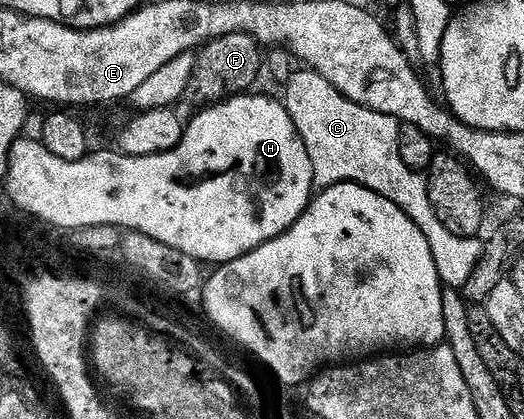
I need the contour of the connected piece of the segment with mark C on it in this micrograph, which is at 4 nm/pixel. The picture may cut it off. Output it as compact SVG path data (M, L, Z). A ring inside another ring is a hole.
M291 71L284 85L284 103L308 150L308 158L312 158L315 189L331 188L337 184L359 184L380 194L387 204L420 226L424 238L428 238L432 246L443 285L461 290L480 258L483 241L452 234L444 222L436 218L436 210L432 210L432 202L428 198L426 176L404 166L400 158L398 120L352 102L319 72L301 71Z

